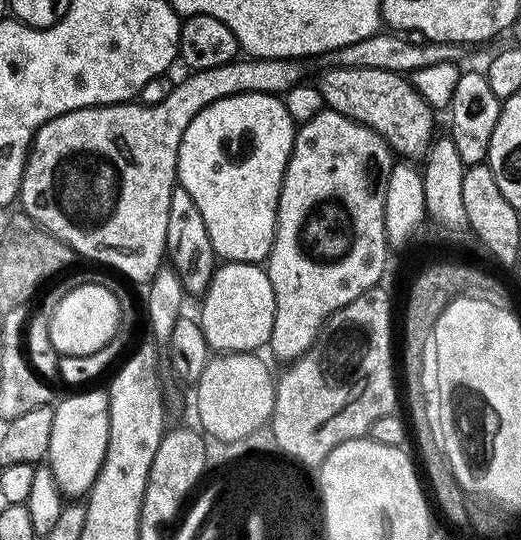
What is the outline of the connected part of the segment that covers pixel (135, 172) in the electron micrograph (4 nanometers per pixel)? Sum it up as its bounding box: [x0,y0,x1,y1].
[17,56,304,283]

